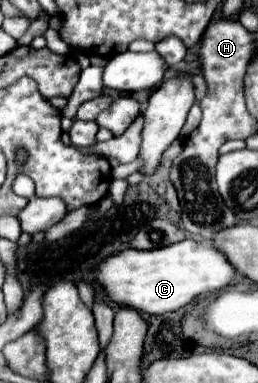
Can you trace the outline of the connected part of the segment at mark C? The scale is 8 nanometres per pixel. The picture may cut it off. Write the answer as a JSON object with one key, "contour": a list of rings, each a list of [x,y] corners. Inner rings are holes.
{"contour":[[[182,240],[178,244],[156,250],[122,250],[96,268],[96,282],[106,294],[120,306],[130,306],[146,314],[174,312],[190,304],[194,298],[202,298],[220,292],[228,284],[236,282],[238,272],[230,266],[228,258],[212,244],[194,240]]]}

